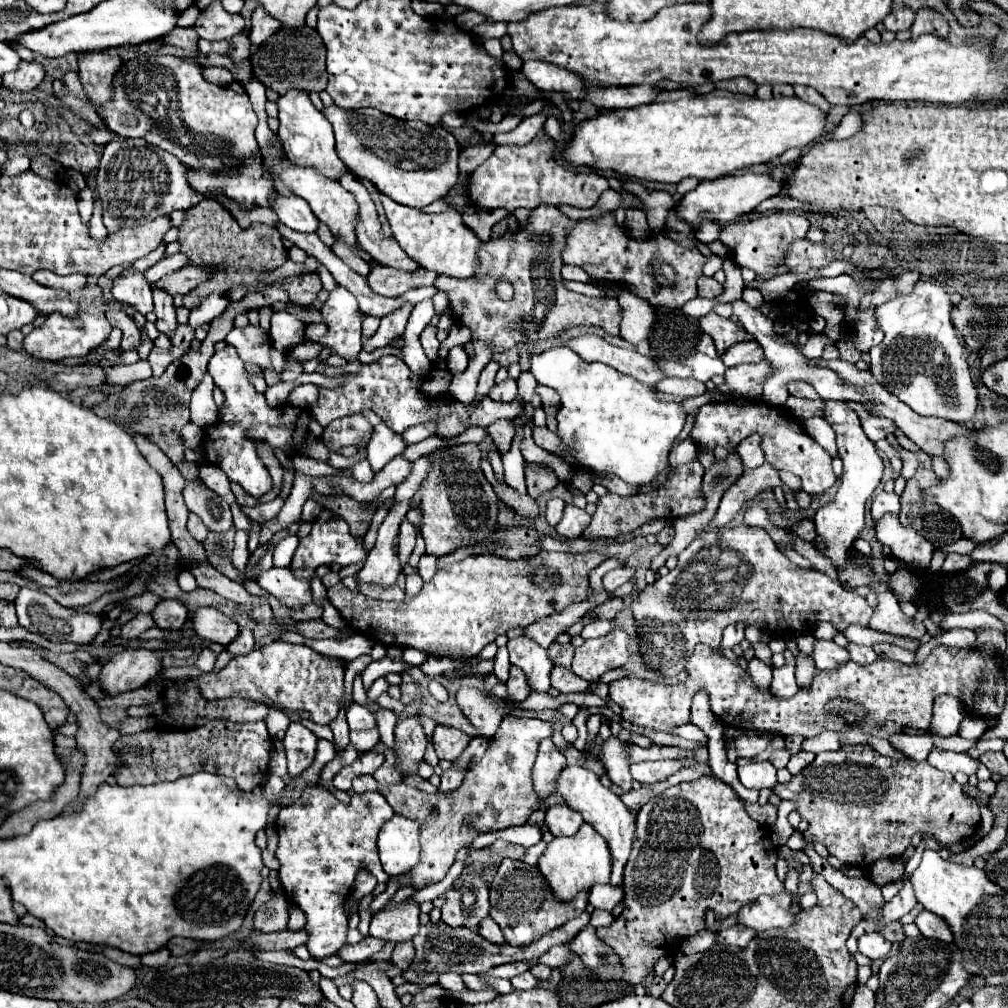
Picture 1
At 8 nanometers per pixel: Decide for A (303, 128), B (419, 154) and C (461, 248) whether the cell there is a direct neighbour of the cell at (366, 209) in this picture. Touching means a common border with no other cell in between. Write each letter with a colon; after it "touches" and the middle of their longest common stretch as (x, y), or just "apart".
A: touches (341, 174)
B: touches (352, 173)
C: touches (405, 251)

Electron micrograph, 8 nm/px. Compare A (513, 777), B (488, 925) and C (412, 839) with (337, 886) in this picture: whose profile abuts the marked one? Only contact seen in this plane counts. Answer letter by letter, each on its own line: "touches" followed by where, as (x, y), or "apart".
A: touches (381, 794)
B: apart
C: touches (377, 849)

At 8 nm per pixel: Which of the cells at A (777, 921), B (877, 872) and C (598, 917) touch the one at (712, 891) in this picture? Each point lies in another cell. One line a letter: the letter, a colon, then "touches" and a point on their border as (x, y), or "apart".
A: touches (754, 901)
B: apart
C: touches (606, 925)

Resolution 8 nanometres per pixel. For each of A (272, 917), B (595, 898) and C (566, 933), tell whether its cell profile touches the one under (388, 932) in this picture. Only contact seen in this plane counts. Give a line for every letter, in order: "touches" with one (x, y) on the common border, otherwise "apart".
A: apart
B: apart
C: touches (417, 932)

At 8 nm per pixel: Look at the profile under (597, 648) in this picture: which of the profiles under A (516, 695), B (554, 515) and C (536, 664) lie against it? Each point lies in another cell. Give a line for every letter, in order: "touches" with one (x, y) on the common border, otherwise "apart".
A: apart
B: apart
C: apart

